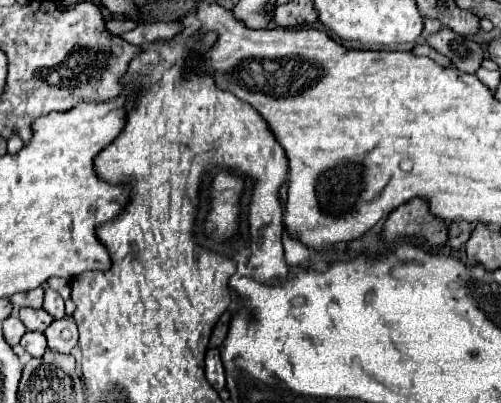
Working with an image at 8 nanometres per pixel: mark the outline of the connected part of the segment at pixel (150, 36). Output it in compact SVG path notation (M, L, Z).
M158 21L158 23L138 23L132 31L122 33L120 37L124 41L128 41L130 45L146 47L148 43L154 43L154 41L160 41L160 39L170 39L178 31L180 31L178 23L162 23L162 21Z

